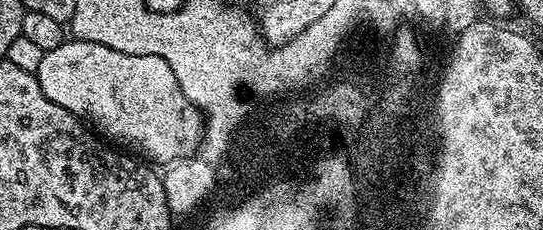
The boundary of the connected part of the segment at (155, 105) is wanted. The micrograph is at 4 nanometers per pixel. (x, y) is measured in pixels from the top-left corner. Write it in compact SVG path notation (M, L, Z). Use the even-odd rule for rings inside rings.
M70 38L40 58L35 74L45 96L84 117L102 136L122 139L145 151L146 160L158 159L161 165L198 154L197 146L203 143L203 112L184 95L171 65L163 57L132 55Z

